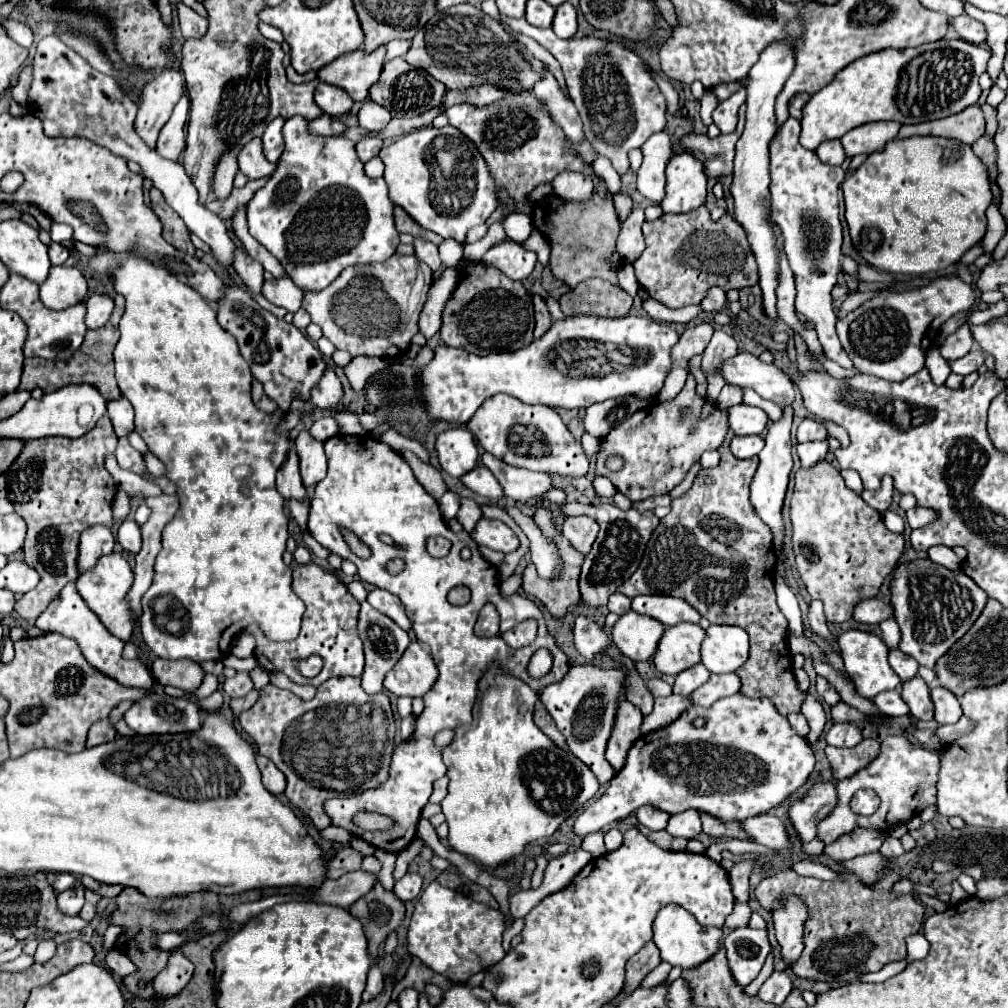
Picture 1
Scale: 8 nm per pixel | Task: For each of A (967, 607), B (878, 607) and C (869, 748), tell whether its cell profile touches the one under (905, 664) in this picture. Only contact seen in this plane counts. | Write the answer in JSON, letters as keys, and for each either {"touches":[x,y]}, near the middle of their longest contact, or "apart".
{"A":{"touches":[909,656]},"B":"apart","C":"apart"}

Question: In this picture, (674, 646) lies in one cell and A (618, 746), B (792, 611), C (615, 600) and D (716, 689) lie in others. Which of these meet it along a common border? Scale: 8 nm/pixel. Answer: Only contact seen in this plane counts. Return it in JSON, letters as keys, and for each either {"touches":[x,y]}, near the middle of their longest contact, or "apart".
{"A":"apart","B":"apart","C":"apart","D":"apart"}

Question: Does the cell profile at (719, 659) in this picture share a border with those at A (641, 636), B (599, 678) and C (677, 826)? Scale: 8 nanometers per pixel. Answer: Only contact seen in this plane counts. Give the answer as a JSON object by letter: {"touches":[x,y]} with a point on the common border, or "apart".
{"A":"apart","B":"apart","C":"apart"}

